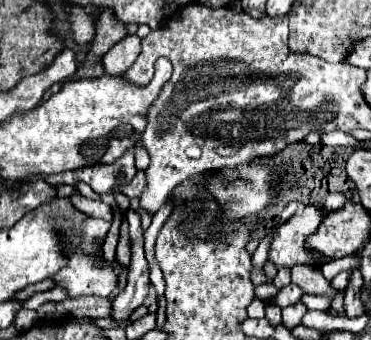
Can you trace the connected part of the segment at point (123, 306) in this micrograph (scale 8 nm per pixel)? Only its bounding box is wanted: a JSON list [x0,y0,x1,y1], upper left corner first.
[111,207,149,321]

